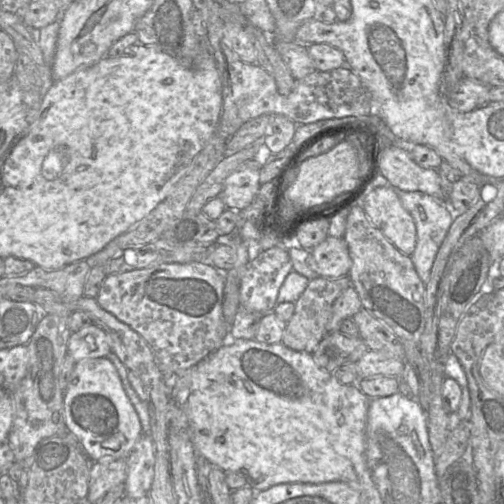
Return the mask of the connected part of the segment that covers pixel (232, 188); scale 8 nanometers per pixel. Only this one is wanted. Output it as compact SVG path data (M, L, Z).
M254 159L248 160L225 179L219 197L226 208L241 211L251 204L261 186L259 175L262 166Z

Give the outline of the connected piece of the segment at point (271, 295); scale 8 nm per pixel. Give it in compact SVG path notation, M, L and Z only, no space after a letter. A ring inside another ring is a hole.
M278 246L259 253L246 264L239 291L240 306L266 314L273 311L281 285L293 270L288 251Z

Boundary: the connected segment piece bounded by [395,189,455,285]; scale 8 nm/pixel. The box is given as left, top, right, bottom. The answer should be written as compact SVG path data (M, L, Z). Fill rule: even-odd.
M400 189L395 190L403 207L410 213L416 226L417 244L410 257L419 277L426 285L430 280L436 255L454 221L455 213L449 207L447 200L437 199L419 191L406 192Z

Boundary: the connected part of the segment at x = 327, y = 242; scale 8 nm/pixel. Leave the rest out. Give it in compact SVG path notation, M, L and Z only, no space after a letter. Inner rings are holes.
M331 237L322 241L311 251L312 269L327 278L347 276L352 265L349 250L343 237Z

